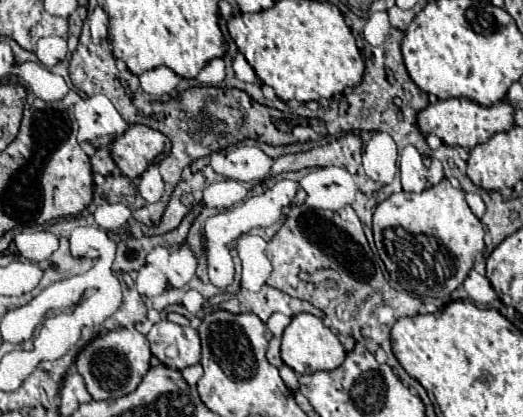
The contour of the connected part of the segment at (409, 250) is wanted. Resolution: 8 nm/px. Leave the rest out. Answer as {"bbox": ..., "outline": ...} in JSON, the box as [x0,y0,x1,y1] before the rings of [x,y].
{"bbox":[374,179,484,299],"outline":[[[442,179],[438,185],[422,193],[400,191],[382,201],[374,211],[374,241],[378,255],[390,273],[390,279],[398,281],[404,291],[418,297],[446,299],[462,285],[474,265],[476,255],[484,249],[484,227],[468,207],[464,191],[454,189],[448,179]]]}

